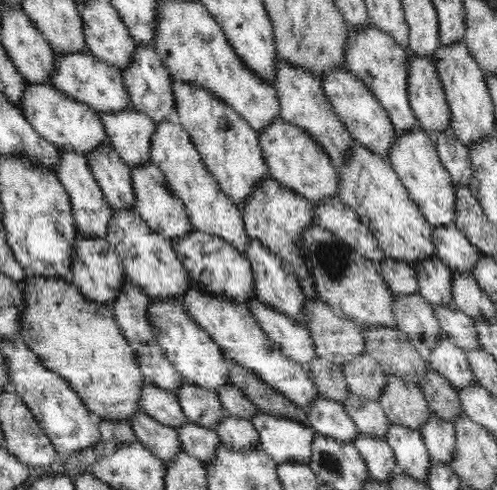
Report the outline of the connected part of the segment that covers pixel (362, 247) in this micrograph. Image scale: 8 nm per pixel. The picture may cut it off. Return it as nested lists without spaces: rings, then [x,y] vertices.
[[[328,198],[322,204],[314,204],[314,214],[316,224],[332,232],[348,247],[371,260],[376,266],[387,258],[372,231],[360,221],[358,213],[340,200]]]

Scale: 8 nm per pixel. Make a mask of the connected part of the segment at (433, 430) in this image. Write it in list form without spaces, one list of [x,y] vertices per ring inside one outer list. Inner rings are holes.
[[[436,413],[430,414],[430,420],[420,428],[420,434],[433,464],[450,465],[456,448],[456,429],[454,423],[440,418]]]

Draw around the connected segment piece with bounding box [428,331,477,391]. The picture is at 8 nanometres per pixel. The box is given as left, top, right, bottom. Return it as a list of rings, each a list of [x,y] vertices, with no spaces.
[[[445,331],[438,334],[438,344],[428,361],[430,367],[446,378],[457,391],[477,384],[466,353],[449,339]]]

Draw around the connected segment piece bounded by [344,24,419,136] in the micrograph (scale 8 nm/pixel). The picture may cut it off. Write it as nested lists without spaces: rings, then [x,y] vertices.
[[[372,24],[366,25],[356,32],[354,46],[347,46],[344,54],[345,68],[356,78],[371,88],[374,96],[380,101],[380,105],[388,111],[392,119],[397,136],[402,136],[406,131],[419,126],[418,119],[412,111],[410,99],[408,99],[408,53],[406,48],[399,46],[394,38],[387,32],[376,28]]]

